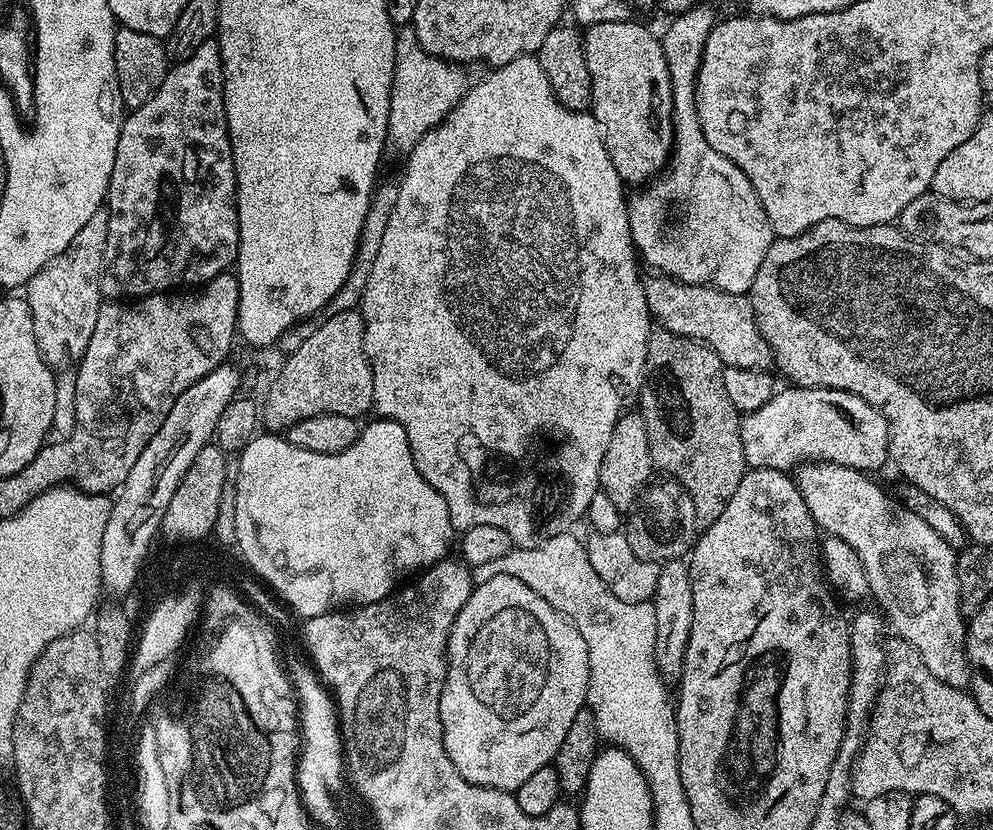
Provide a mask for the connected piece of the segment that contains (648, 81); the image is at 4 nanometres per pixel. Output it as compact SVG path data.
M635 19L598 22L587 25L583 33L586 70L590 70L592 83L590 111L600 124L600 131L604 133L604 145L610 154L610 162L614 162L614 170L618 170L621 180L628 186L643 185L663 173L676 142L676 127L672 117L674 94L661 37L657 33L655 36L646 25L636 23Z

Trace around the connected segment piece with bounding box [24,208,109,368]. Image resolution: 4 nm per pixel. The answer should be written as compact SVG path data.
M101 208L100 218L86 224L88 228L78 232L74 242L38 274L29 277L25 287L24 298L31 310L35 340L44 360L52 368L67 367L84 355L98 322L98 310L104 303L101 278L106 250L104 236L109 236L107 209Z

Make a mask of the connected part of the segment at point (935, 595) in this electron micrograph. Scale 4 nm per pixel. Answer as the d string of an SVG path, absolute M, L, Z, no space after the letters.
M823 462L801 464L794 476L817 529L821 533L842 538L842 542L849 544L854 554L862 558L871 599L880 603L878 606L887 627L891 631L893 628L895 635L916 651L934 678L942 678L942 682L955 688L967 689L972 679L972 669L968 666L968 655L964 649L966 617L960 611L958 598L957 549L951 548L938 530L930 530L923 518L907 507L901 506L896 513L892 513L887 496L872 478L857 468Z

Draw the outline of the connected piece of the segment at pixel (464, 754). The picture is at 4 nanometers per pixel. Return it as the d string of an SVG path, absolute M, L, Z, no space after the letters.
M498 574L486 582L476 584L473 587L470 598L466 598L466 606L462 606L462 610L458 610L458 618L454 618L452 629L448 635L446 659L448 669L446 670L446 678L442 686L442 694L440 695L440 717L442 718L442 738L446 746L446 754L450 754L450 762L454 762L454 770L458 770L458 774L462 774L462 778L466 778L466 782L470 782L471 784L515 793L516 788L522 786L522 782L526 782L526 778L530 778L530 774L549 767L555 761L556 755L558 754L558 746L562 746L562 738L566 738L566 730L570 730L570 722L574 722L575 716L585 711L586 701L588 699L588 655L586 654L586 641L582 639L582 634L578 634L578 630L568 621L566 616L562 615L554 606L550 606L550 602L546 602L546 598L534 594L534 590L530 590L530 586L526 586L526 582L522 582L518 578L510 578L510 574Z

